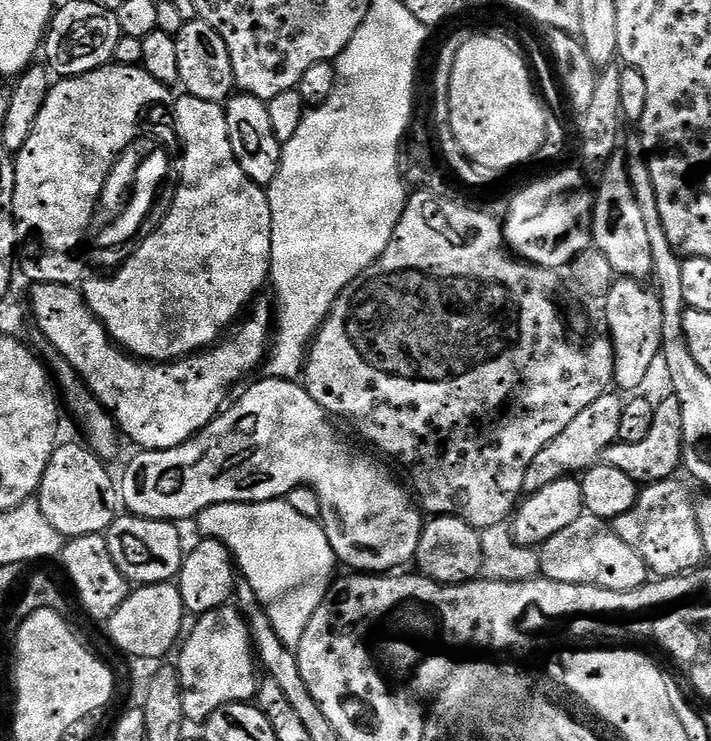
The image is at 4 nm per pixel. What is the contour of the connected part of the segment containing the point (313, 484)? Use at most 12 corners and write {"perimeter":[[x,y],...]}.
{"perimeter":[[263,378],[118,476],[133,516],[314,490],[341,565],[388,574],[426,520],[296,380]]}

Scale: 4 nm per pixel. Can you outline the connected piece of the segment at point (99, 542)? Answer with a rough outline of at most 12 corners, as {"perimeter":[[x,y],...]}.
{"perimeter":[[107,535],[73,536],[58,557],[96,620],[127,605],[130,582]]}

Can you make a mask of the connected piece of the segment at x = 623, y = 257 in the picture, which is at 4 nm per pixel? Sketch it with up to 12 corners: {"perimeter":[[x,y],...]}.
{"perimeter":[[625,157],[599,173],[592,244],[617,277],[653,275]]}

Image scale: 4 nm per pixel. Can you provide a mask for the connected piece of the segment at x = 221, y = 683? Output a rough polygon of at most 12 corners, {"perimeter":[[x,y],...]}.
{"perimeter":[[236,606],[197,615],[178,648],[185,721],[258,691]]}

